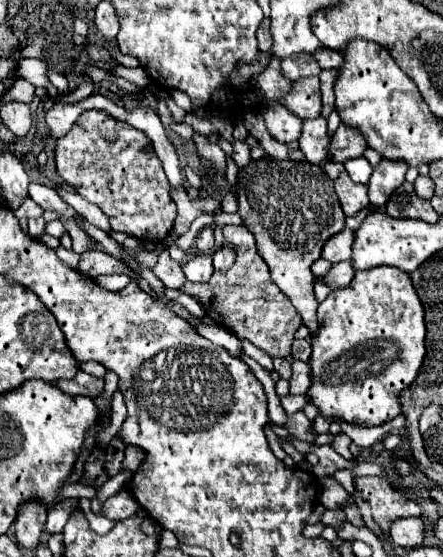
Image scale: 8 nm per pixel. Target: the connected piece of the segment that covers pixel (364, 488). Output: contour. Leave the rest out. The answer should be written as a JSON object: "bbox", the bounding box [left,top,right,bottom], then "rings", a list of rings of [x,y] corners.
{"bbox":[355,477,421,531],"rings":[[[357,477],[355,489],[369,504],[374,521],[383,531],[397,517],[419,515],[421,509],[411,505],[411,499],[401,499],[397,489],[393,489],[383,477]]]}

